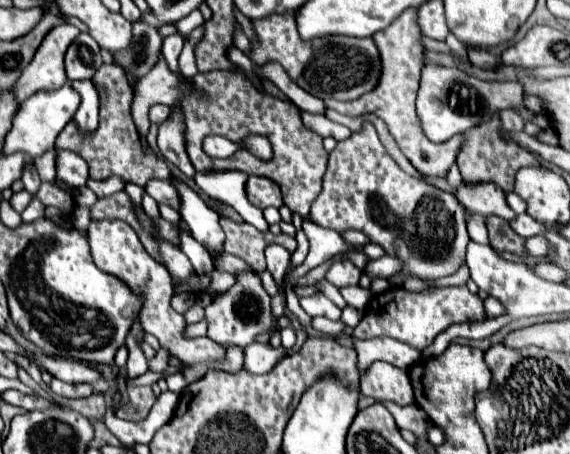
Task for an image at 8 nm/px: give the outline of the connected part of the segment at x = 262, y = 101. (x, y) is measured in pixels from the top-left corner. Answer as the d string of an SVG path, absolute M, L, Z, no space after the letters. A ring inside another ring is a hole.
M216 70L216 72L196 74L194 78L190 78L190 82L192 82L192 88L190 88L192 92L186 94L186 100L182 102L182 110L184 110L184 118L186 118L186 148L188 148L188 156L194 164L194 168L198 172L200 170L240 170L246 174L270 178L272 182L276 182L280 186L284 206L288 206L290 212L298 212L300 216L306 216L310 212L312 202L316 200L316 196L322 190L322 178L324 178L324 170L326 170L326 162L328 162L328 152L322 146L322 136L318 136L316 132L308 130L302 124L300 110L290 100L280 100L280 98L256 88L254 82L248 76L244 76L244 72L240 72L240 70L236 70L236 72ZM252 132L262 134L272 142L274 158L270 162L262 162L246 150L238 150L230 158L210 158L202 150L202 140L206 136L224 136L238 144L244 140L244 136L248 136Z

